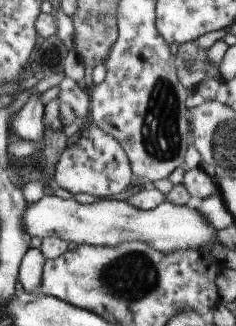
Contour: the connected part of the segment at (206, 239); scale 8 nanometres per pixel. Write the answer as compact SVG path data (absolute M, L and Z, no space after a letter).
M43 196L34 204L26 204L22 213L23 233L30 238L43 239L55 236L64 242L74 242L78 245L110 245L116 246L128 241L145 242L153 246L160 253L172 253L176 249L209 249L214 243L219 243L216 231L213 231L195 210L192 204L174 206L168 201L161 202L156 208L139 211L127 202L121 200L97 199L91 204L78 204L73 199L57 198L57 196Z

